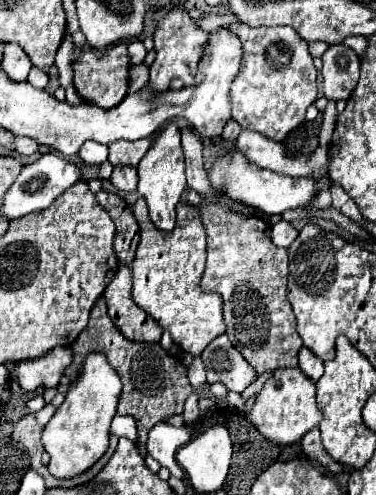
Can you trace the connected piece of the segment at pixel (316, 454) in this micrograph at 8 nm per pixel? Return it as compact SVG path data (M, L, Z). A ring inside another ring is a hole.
M314 427L312 431L308 431L306 435L304 435L304 439L302 439L302 449L304 449L304 453L310 457L310 459L314 459L314 461L318 461L322 467L326 467L330 473L340 473L342 471L342 465L338 463L338 461L334 461L330 455L328 455L328 451L322 447L322 439L320 439L320 429L318 427Z

